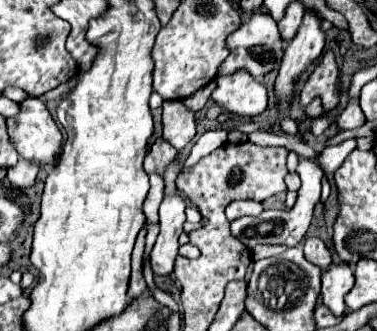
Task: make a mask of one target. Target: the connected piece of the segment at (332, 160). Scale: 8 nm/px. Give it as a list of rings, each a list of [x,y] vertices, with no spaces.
[[[349,139],[349,141],[343,141],[335,147],[325,147],[319,155],[317,155],[317,163],[321,165],[325,177],[331,177],[345,161],[345,157],[351,153],[351,149],[355,147],[355,139]]]

